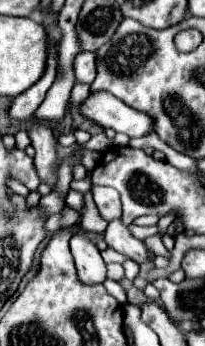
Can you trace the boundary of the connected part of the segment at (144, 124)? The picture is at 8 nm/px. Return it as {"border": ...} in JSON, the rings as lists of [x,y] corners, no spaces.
{"border":[[[90,93],[78,109],[104,129],[114,129],[116,133],[124,133],[128,137],[154,133],[154,119],[148,113],[130,109],[124,101],[118,101],[110,93]]]}

